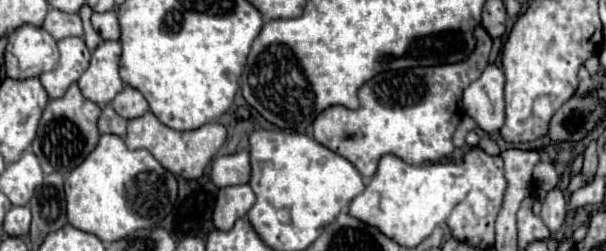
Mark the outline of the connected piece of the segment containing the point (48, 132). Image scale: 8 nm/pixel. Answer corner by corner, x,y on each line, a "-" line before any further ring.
70,85
66,95
60,99
48,101
44,115
40,119
40,127
36,133
36,139
32,143
34,155
38,155
38,161
42,163
44,173
60,173
62,177
70,175
72,169
76,169
96,147
100,133
98,133
98,117
100,117
100,107
86,99
78,85

